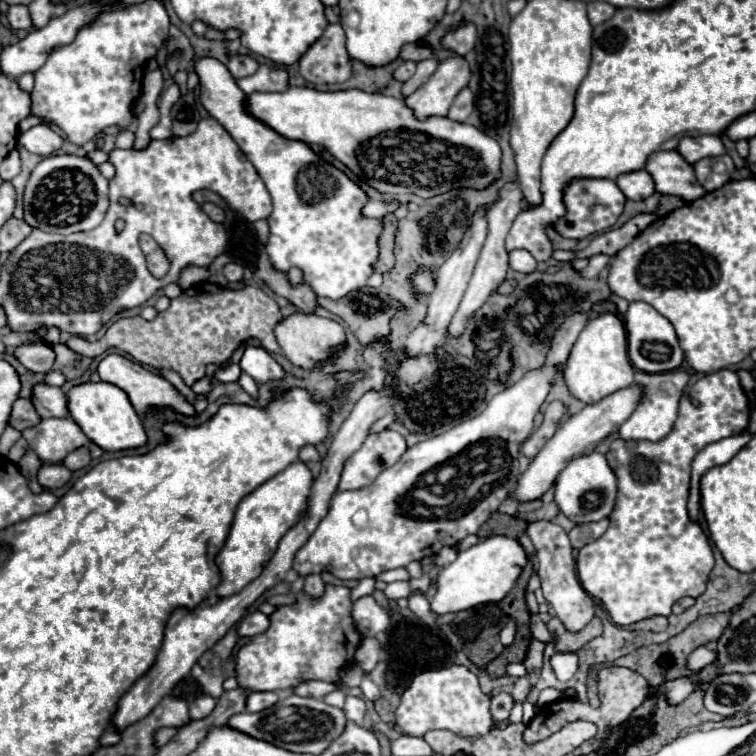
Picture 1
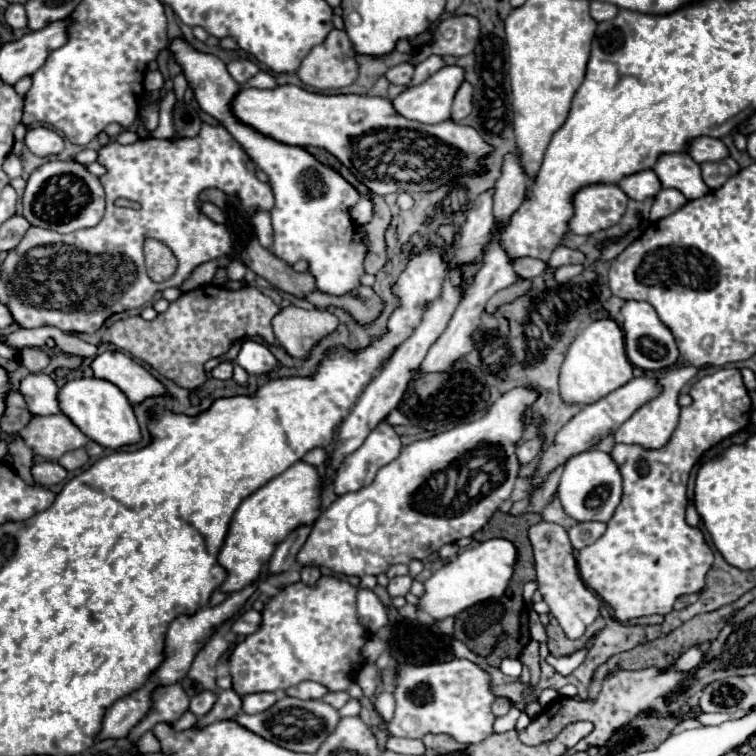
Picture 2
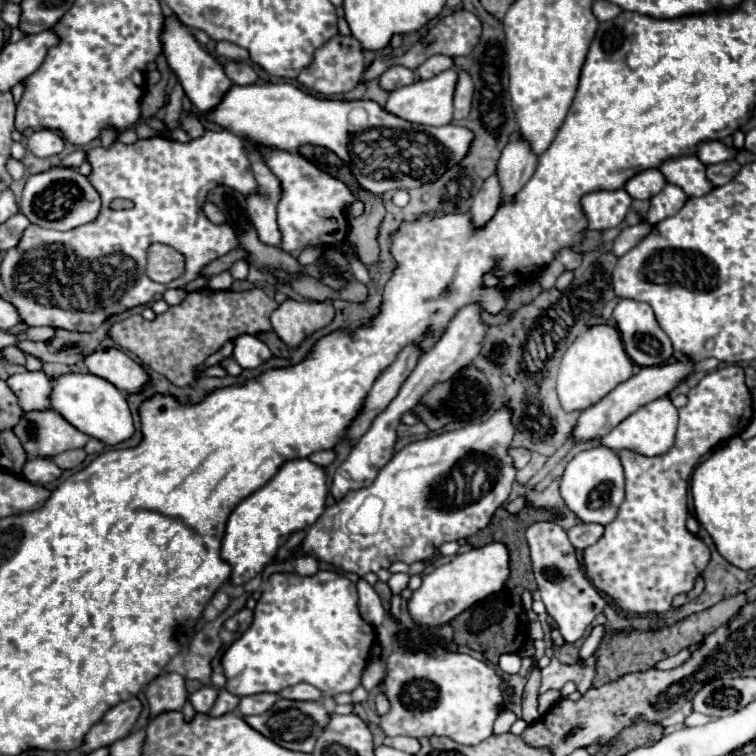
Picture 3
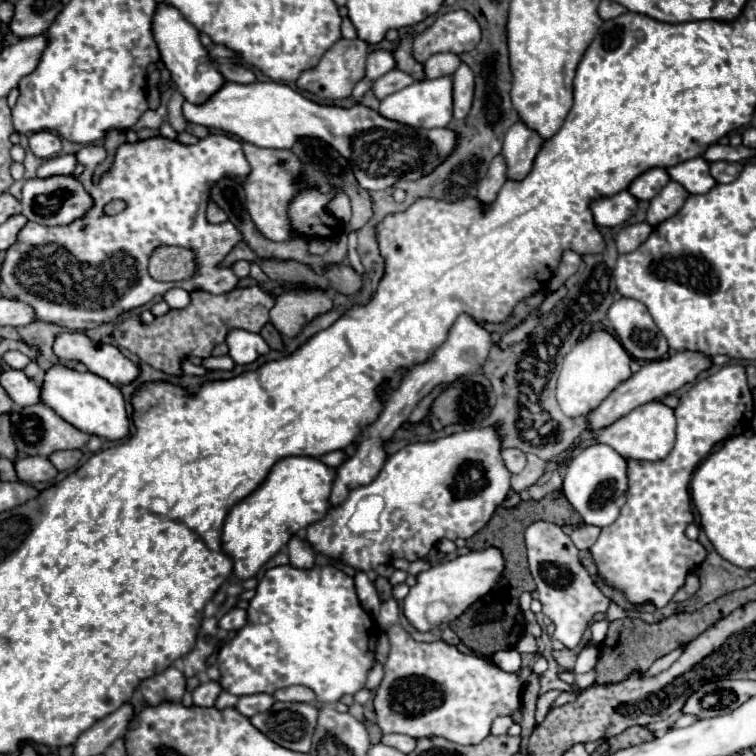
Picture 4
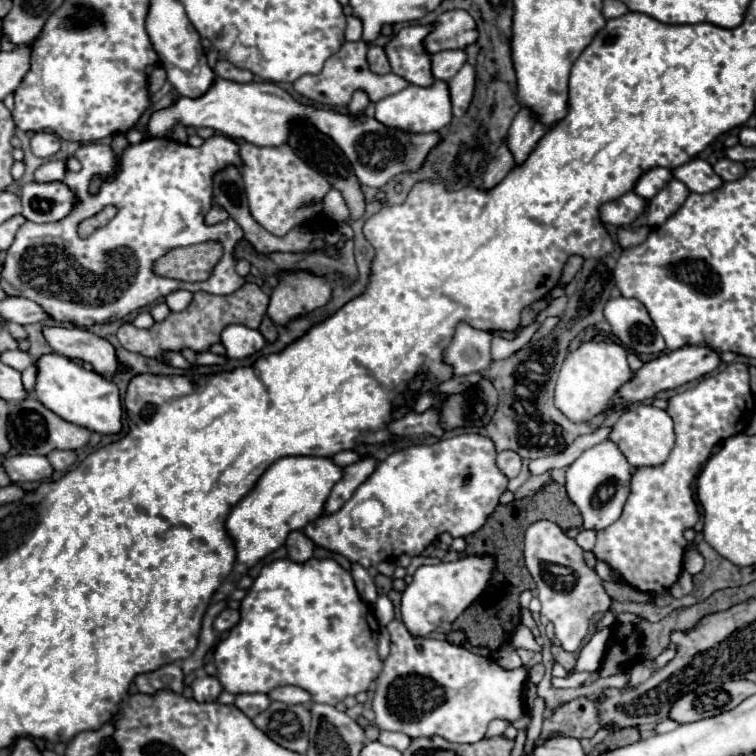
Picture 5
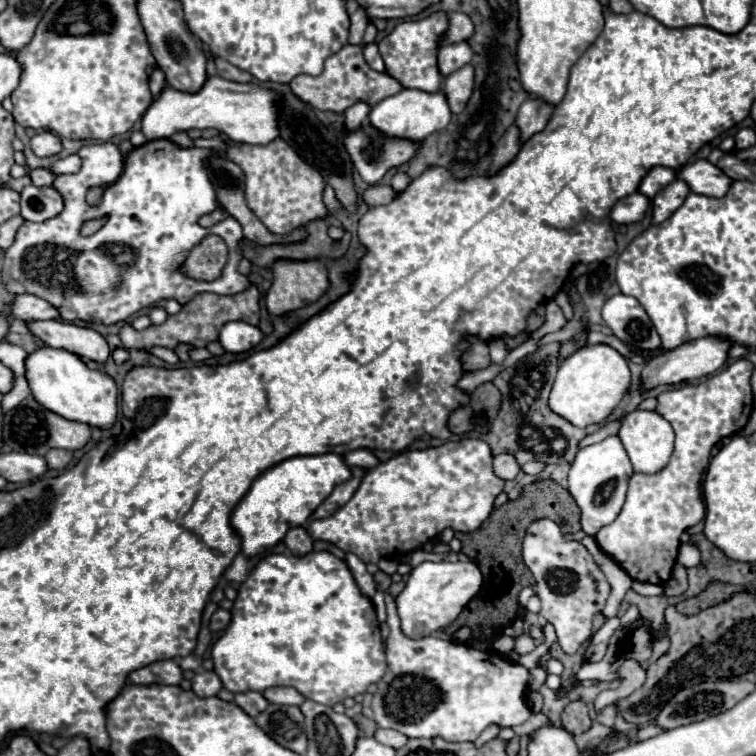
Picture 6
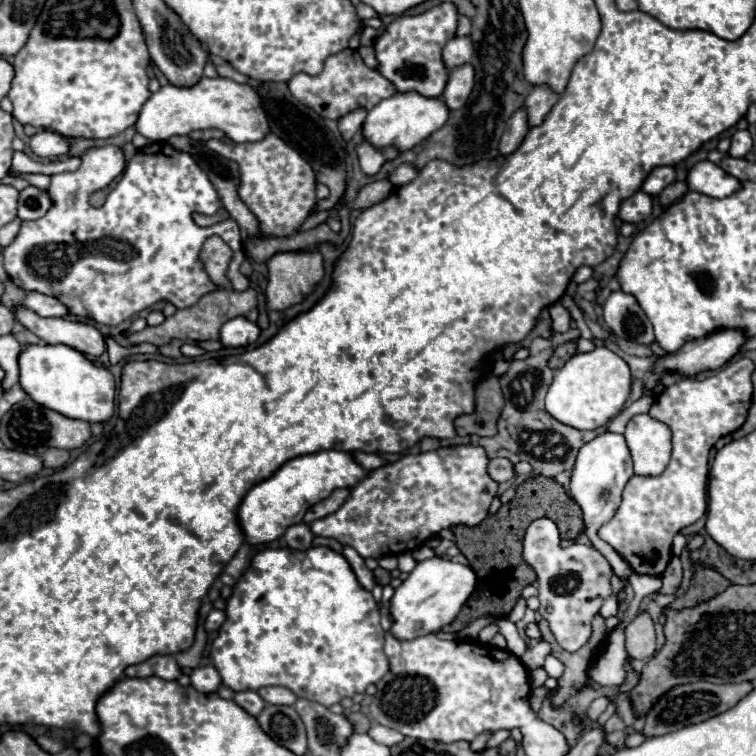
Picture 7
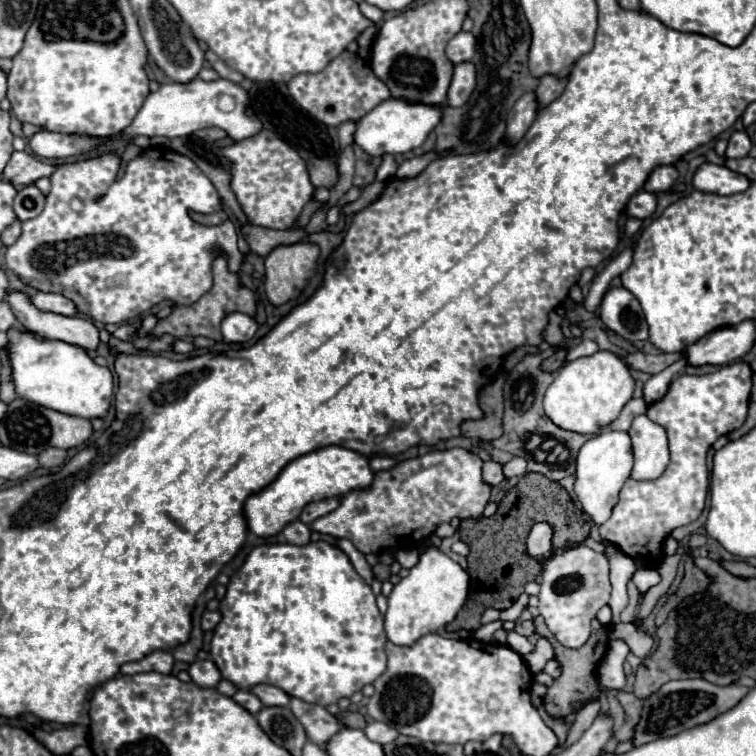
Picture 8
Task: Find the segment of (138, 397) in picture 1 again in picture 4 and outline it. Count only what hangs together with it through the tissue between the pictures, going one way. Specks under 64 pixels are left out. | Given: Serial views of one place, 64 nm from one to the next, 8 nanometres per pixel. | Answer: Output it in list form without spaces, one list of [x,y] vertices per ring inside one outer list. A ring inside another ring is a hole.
[[[80,332],[60,334],[54,342],[54,354],[60,360],[78,360],[92,374],[106,378],[112,384],[132,384],[140,370],[112,344],[94,344]]]

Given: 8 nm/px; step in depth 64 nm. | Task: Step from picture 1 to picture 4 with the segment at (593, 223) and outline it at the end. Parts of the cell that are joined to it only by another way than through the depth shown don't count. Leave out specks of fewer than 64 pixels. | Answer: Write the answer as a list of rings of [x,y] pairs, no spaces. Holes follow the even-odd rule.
[[[622,190],[614,196],[604,196],[604,198],[596,198],[590,202],[590,210],[594,214],[594,222],[596,226],[620,226],[624,224],[632,212],[636,210],[636,200],[632,202],[634,196],[630,196],[630,192]]]

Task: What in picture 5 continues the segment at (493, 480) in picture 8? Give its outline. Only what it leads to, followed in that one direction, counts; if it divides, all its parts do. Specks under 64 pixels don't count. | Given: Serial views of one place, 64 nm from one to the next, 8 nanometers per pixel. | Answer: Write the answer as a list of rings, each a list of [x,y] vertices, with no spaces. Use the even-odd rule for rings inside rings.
[[[504,450],[498,454],[498,468],[502,468],[502,472],[508,478],[514,478],[520,474],[522,456],[518,456],[518,452],[514,452],[514,450]]]

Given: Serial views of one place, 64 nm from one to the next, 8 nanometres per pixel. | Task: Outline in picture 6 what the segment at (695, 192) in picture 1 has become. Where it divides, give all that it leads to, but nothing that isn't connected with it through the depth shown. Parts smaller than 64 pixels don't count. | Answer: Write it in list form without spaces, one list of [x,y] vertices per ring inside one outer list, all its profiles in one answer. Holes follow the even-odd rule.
[[[696,160],[692,164],[686,164],[678,178],[684,180],[692,192],[706,194],[706,196],[724,196],[732,184],[728,176],[722,176],[722,170],[718,170],[708,160]]]

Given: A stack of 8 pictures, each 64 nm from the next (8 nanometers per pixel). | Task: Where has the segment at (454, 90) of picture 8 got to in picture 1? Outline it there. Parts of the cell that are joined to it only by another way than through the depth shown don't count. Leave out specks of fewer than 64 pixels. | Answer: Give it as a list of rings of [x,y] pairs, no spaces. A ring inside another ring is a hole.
[[[464,88],[456,96],[456,100],[452,102],[450,112],[448,112],[448,118],[450,120],[456,120],[456,122],[464,122],[472,114],[472,110],[474,110],[474,96],[472,96],[470,88]]]

